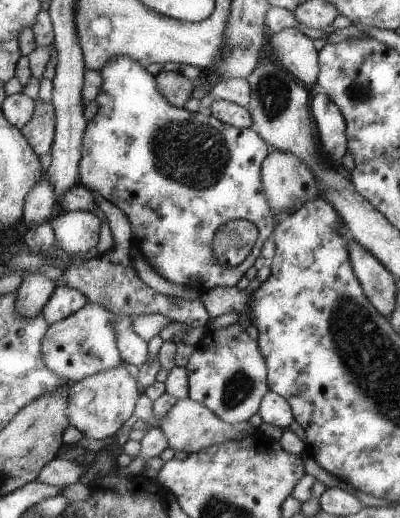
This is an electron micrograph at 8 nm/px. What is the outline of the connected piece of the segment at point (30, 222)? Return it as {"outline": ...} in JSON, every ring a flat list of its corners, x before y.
{"outline":[[49,154,41,155,40,163,42,164,42,178,25,195,23,203,22,220,27,228,43,224,55,213,55,188,47,178,47,168,51,164,51,156]]}

